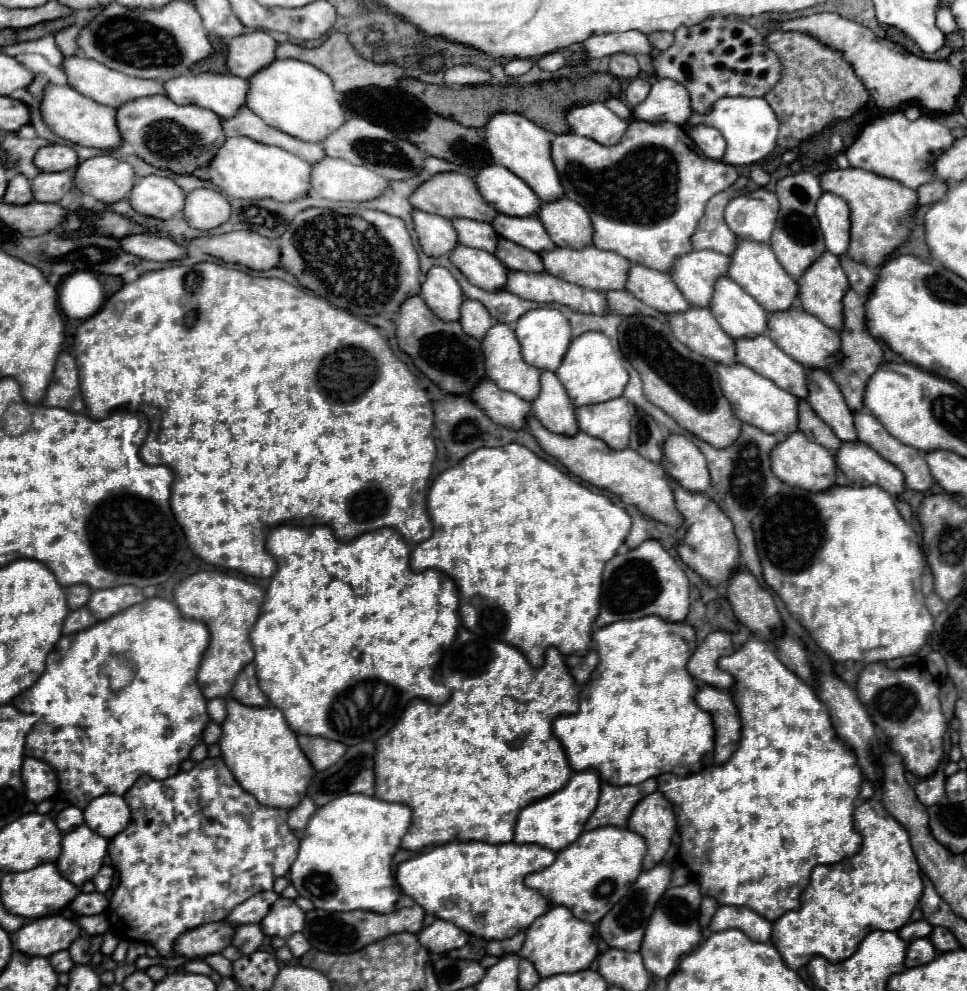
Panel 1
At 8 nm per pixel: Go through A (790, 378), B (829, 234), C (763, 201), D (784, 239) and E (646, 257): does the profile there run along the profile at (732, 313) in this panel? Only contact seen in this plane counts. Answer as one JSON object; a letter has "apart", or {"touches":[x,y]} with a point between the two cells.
{"A":{"touches":[749,335]},"B":"apart","C":"apart","D":"apart","E":"apart"}

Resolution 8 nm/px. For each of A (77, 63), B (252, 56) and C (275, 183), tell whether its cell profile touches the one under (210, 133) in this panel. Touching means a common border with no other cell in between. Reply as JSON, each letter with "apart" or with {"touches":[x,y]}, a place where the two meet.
{"A":{"touches":[138,97]},"B":"apart","C":{"touches":[213,155]}}

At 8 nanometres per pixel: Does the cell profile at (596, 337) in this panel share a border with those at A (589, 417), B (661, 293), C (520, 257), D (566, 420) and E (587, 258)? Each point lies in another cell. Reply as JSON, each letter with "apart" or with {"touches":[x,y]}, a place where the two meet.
{"A":{"touches":[599,402]},"B":"apart","C":"apart","D":{"touches":[564,389]},"E":"apart"}

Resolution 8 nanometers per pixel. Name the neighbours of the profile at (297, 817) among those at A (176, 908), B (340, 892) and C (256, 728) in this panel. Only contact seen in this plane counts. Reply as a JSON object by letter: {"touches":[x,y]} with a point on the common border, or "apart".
{"A":{"touches":[289,827]},"B":{"touches":[307,823]},"C":{"touches":[297,805]}}

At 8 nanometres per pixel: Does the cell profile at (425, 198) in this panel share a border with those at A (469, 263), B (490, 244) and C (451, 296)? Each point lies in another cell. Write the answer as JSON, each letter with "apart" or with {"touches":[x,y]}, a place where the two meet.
{"A":"apart","B":{"touches":[470,218]},"C":"apart"}

